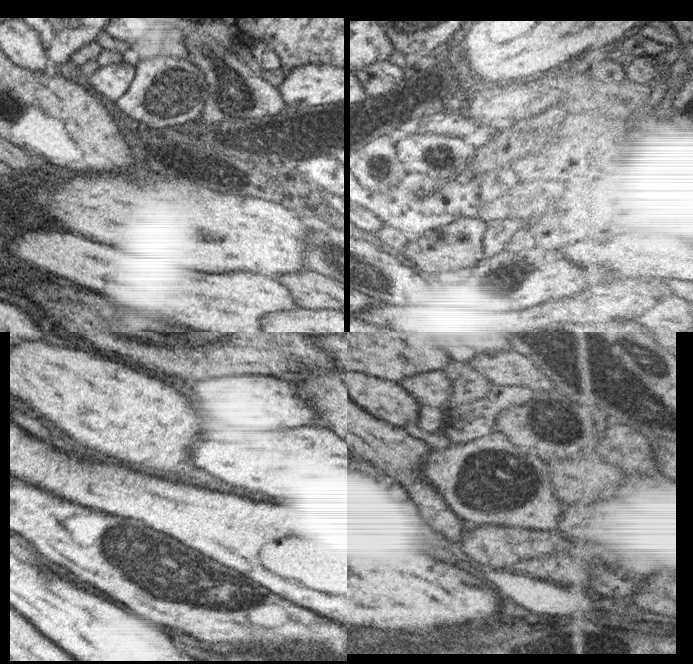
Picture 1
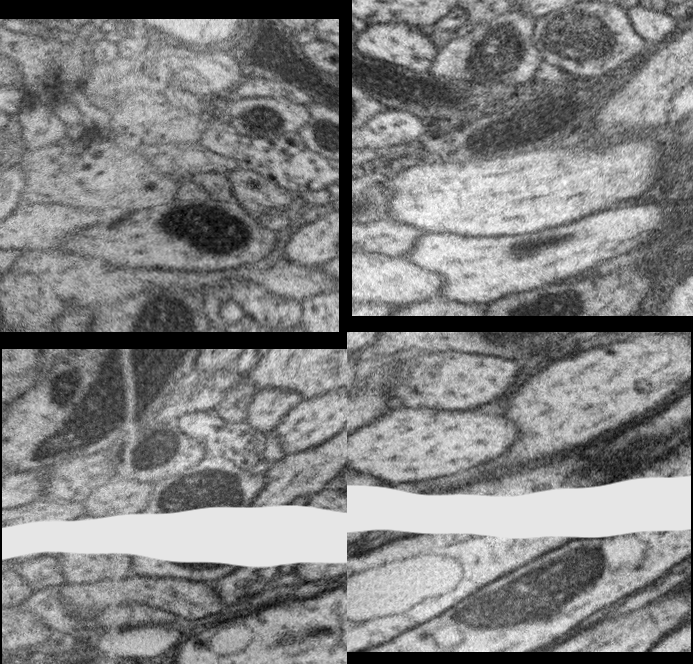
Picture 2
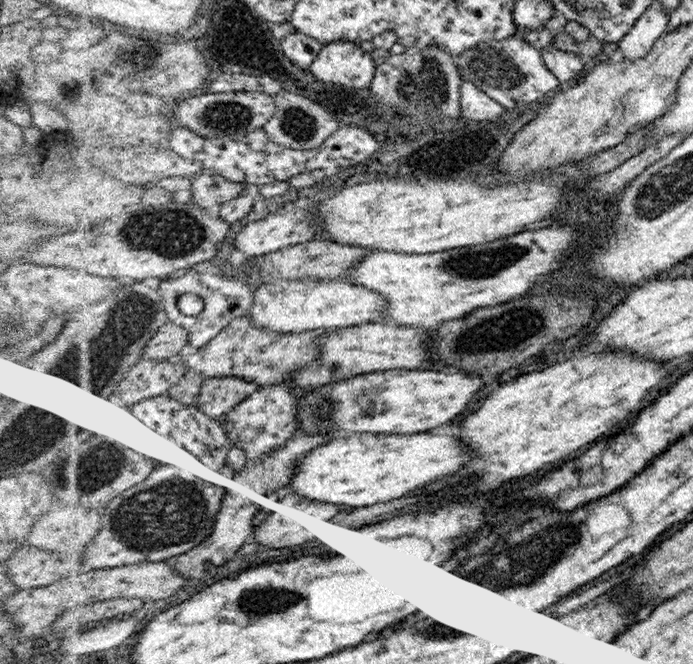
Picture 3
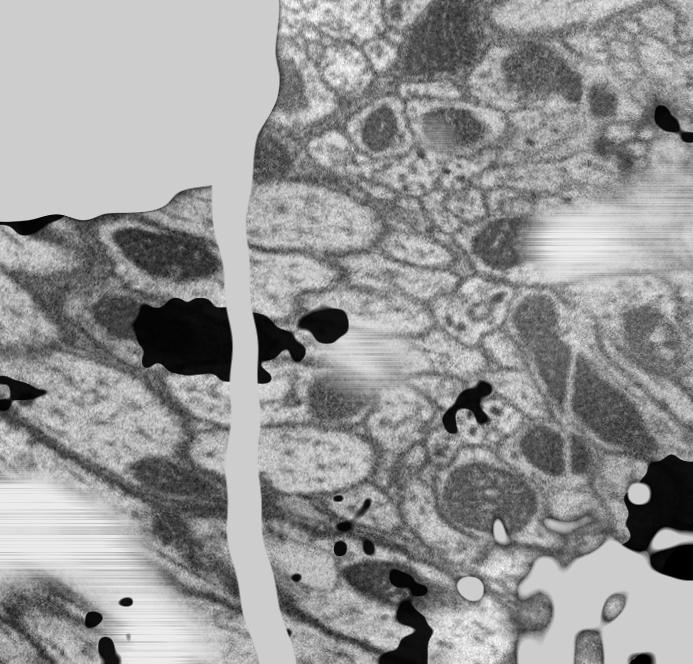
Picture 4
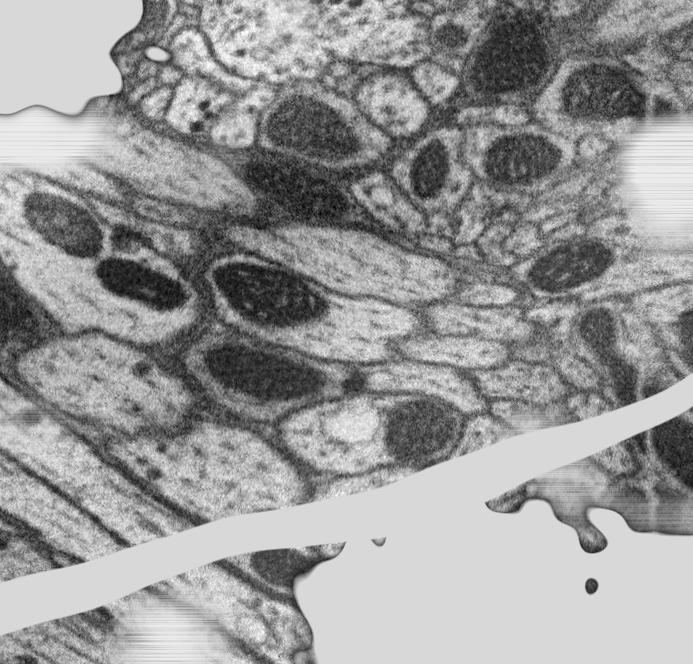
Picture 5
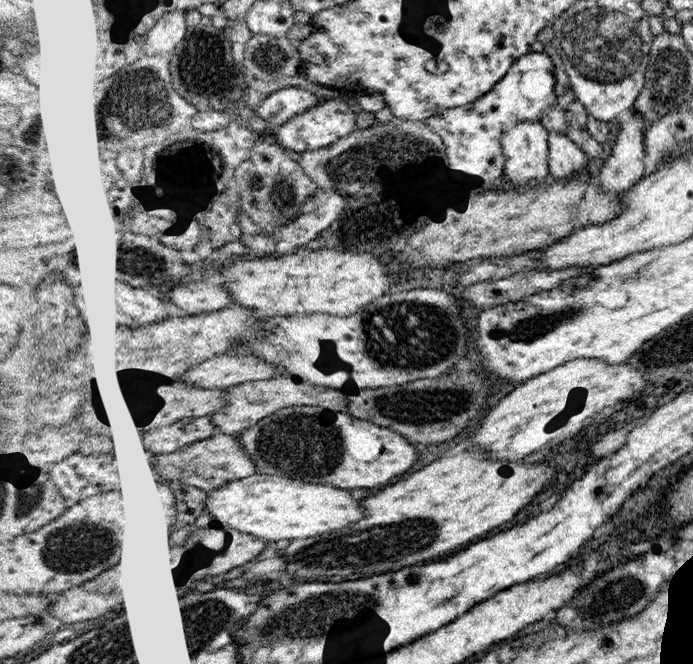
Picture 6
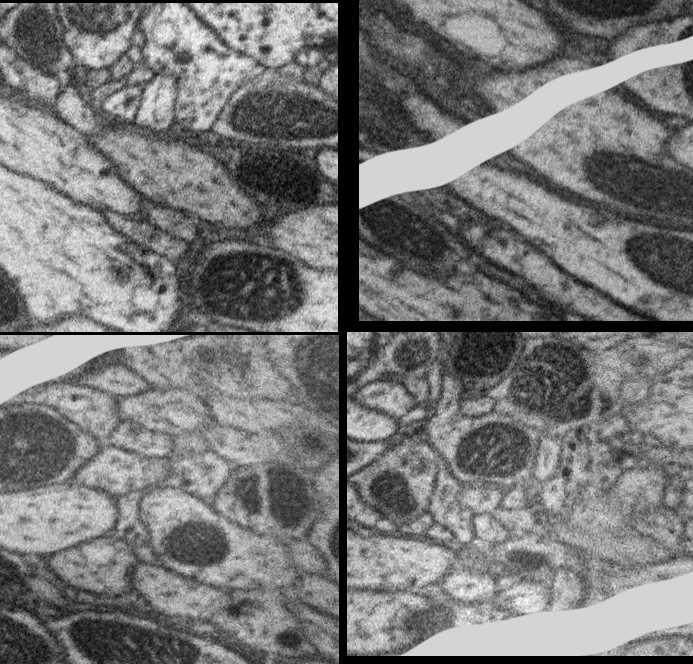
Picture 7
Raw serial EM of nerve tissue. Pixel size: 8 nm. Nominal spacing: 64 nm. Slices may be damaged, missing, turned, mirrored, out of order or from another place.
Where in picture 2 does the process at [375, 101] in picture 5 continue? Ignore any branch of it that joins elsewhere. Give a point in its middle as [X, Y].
[403, 45]

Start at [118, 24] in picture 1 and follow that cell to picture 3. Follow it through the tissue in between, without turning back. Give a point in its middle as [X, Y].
[531, 11]

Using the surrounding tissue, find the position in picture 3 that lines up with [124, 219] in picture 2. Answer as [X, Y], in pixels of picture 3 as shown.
[99, 228]

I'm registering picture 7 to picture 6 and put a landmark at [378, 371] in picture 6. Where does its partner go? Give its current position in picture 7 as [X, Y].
[276, 320]

